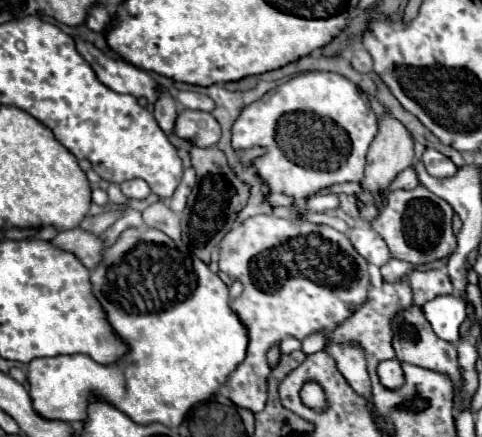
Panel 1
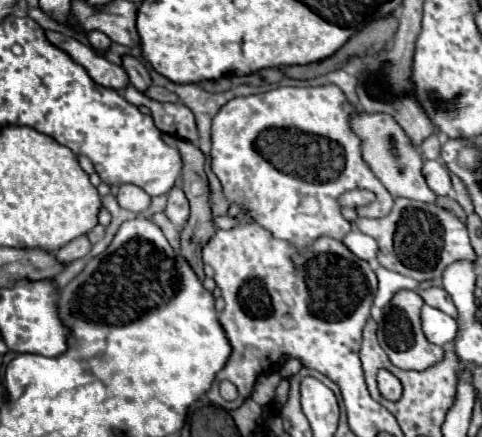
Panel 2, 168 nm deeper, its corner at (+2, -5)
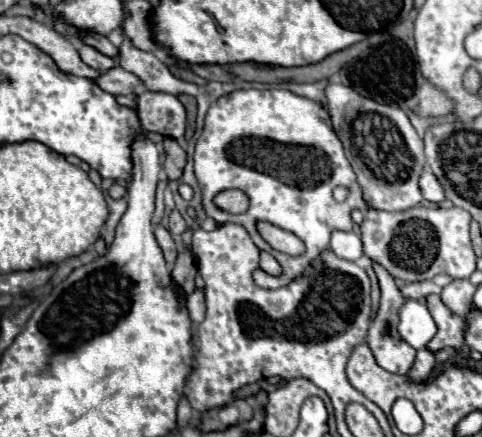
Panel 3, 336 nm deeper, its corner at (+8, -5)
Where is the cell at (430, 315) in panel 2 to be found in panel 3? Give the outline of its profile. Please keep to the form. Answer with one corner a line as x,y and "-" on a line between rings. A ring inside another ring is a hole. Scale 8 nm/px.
406,300
398,312
398,334
412,348
422,350
438,332
428,308
418,300

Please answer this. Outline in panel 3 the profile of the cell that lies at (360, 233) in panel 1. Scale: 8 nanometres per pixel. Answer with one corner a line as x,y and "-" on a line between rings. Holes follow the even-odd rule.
342,230
332,232
330,248
332,248
332,252
336,252
336,256
350,260
350,262
358,260
364,254
362,252
362,240
354,232
342,232

